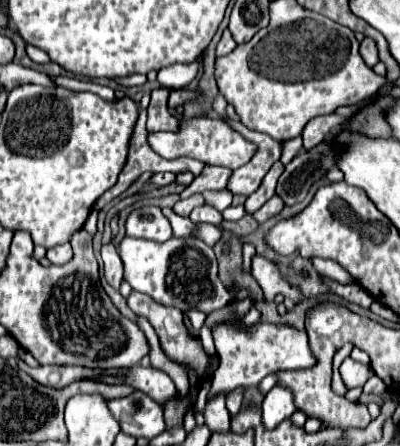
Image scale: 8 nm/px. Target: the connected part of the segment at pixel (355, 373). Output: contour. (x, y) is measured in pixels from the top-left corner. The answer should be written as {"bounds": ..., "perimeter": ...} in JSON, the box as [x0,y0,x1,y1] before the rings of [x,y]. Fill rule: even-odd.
{"bounds":[339,358,373,388],"perimeter":[[[347,358],[347,360],[341,364],[339,372],[341,372],[341,378],[343,378],[343,382],[347,384],[347,388],[363,386],[363,384],[373,376],[373,370],[371,370],[369,366],[363,366],[363,364],[359,364],[359,362],[351,360],[351,358]]]}

